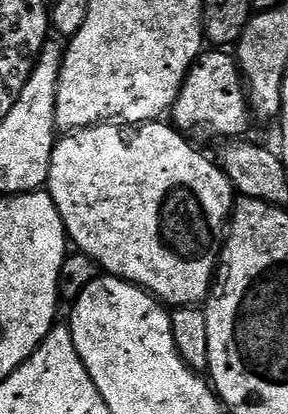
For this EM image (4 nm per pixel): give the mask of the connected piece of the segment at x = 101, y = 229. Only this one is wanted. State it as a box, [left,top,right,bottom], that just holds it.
[48,121,236,309]

